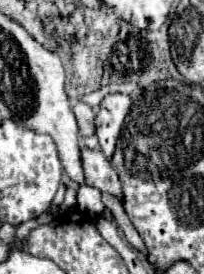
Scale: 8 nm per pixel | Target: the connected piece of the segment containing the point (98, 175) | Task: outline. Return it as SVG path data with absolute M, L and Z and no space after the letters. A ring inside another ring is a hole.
M82 147L82 155L84 155L84 173L88 175L88 183L92 183L92 187L98 187L102 193L110 193L122 201L124 195L122 195L118 175L108 163L108 159L104 159L102 151L98 149L92 151Z

